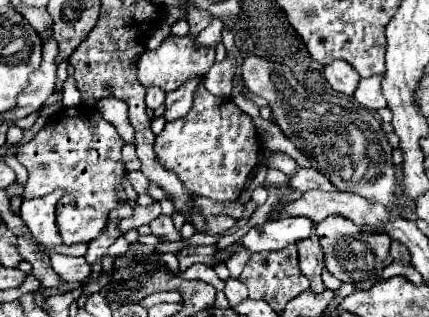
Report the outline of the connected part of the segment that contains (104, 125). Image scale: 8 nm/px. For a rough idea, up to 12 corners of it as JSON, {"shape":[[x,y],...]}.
{"shape":[[62,108],[16,152],[26,200],[64,188],[64,244],[98,238],[120,200],[124,140]]}

